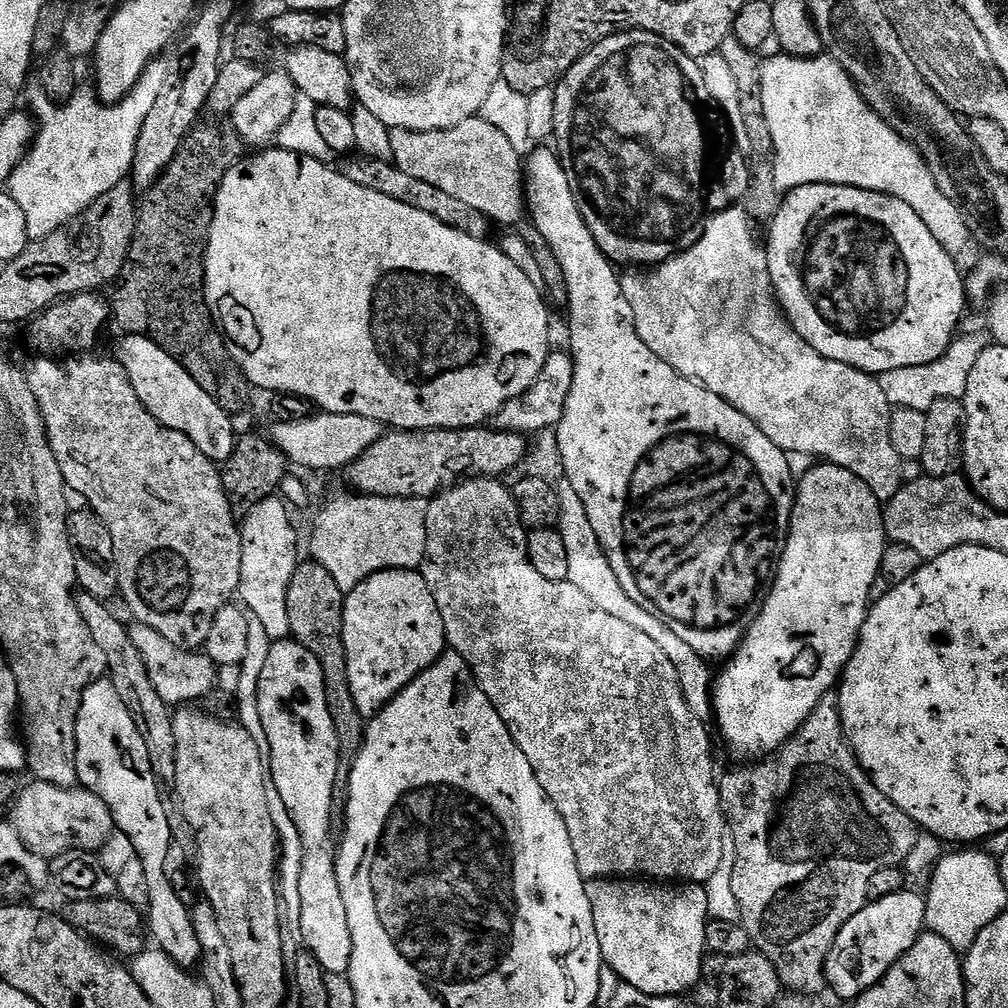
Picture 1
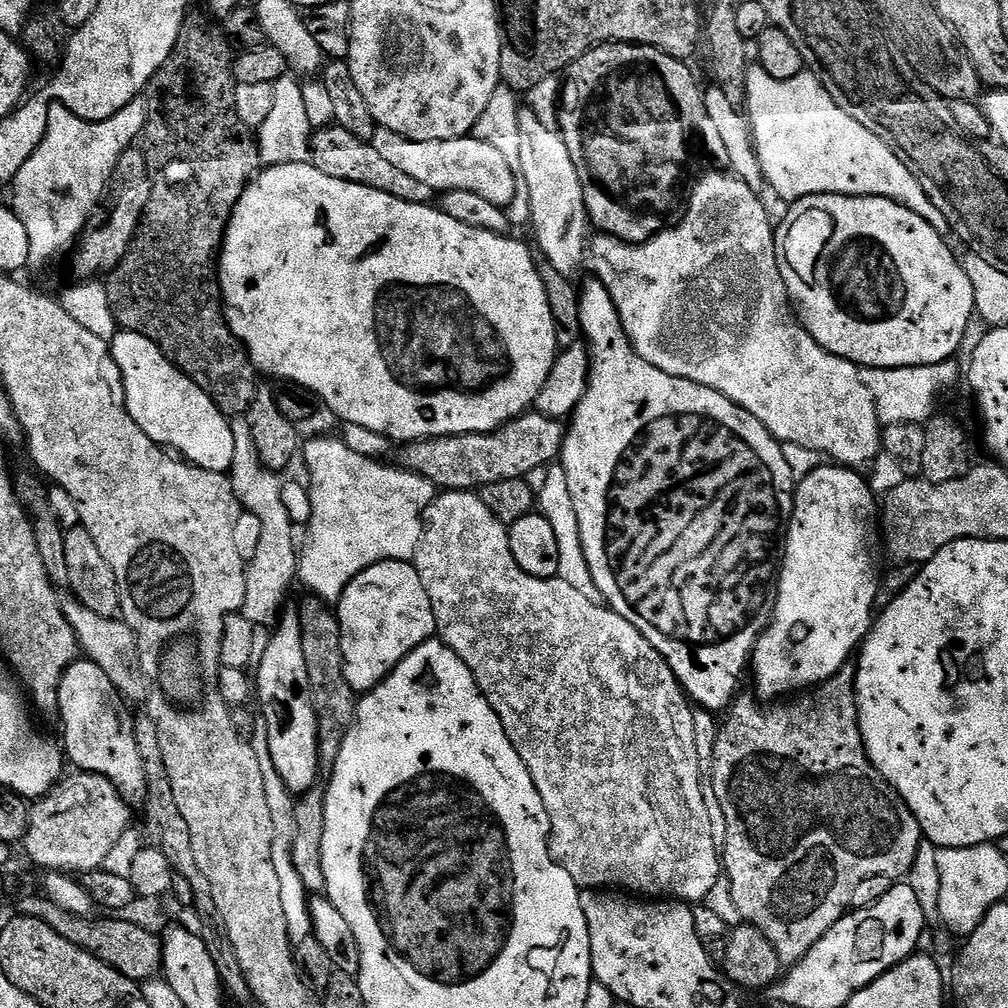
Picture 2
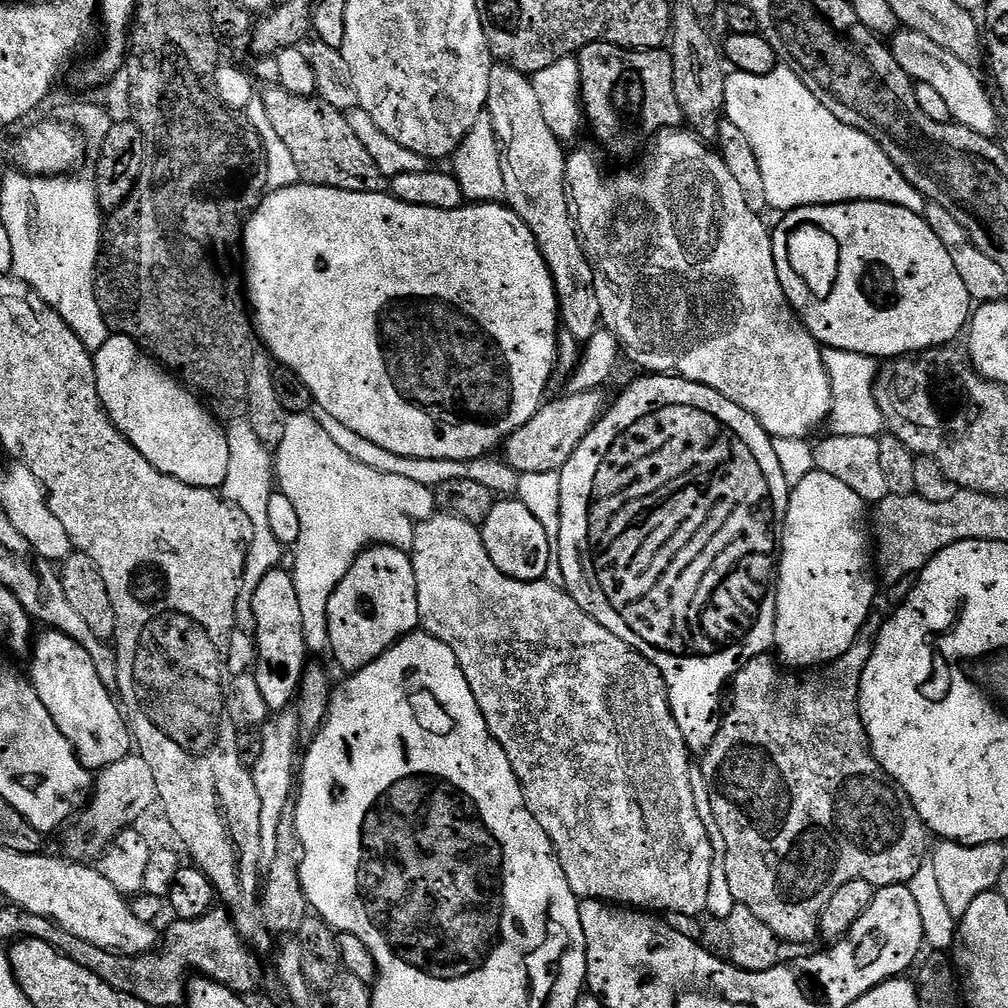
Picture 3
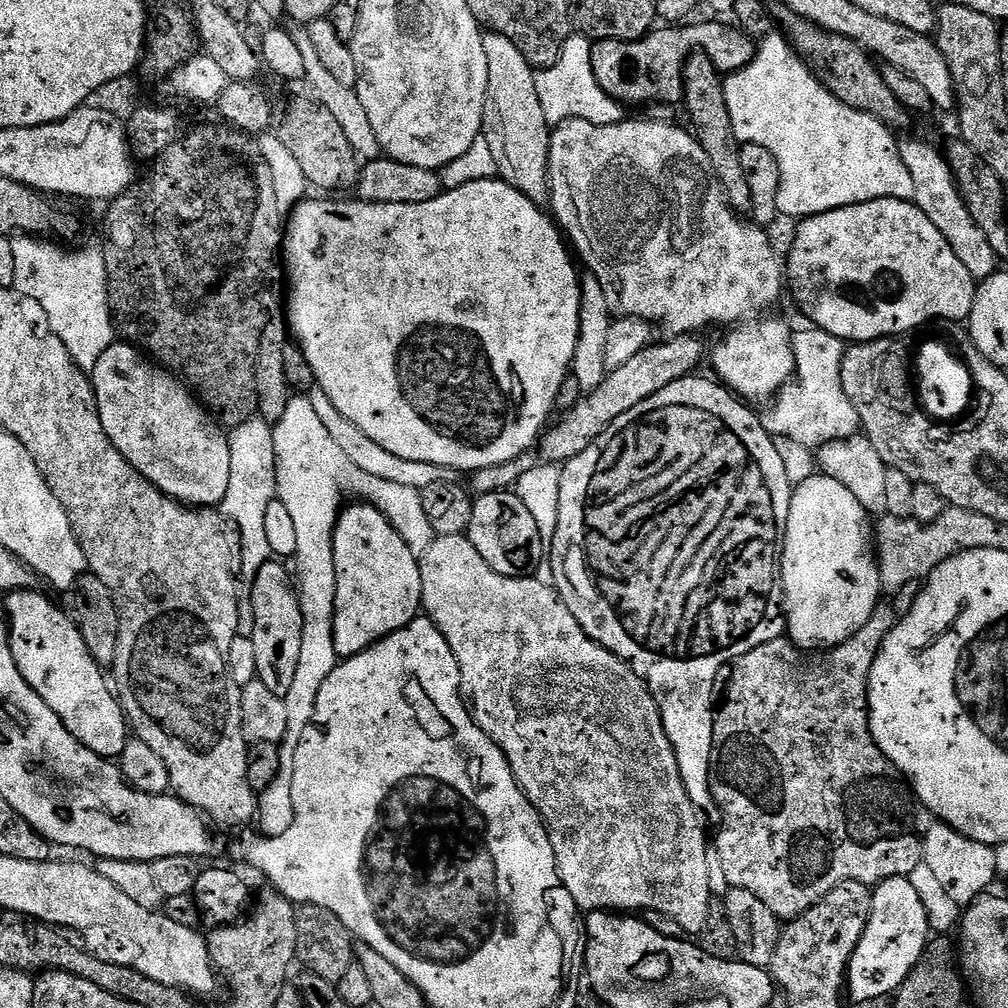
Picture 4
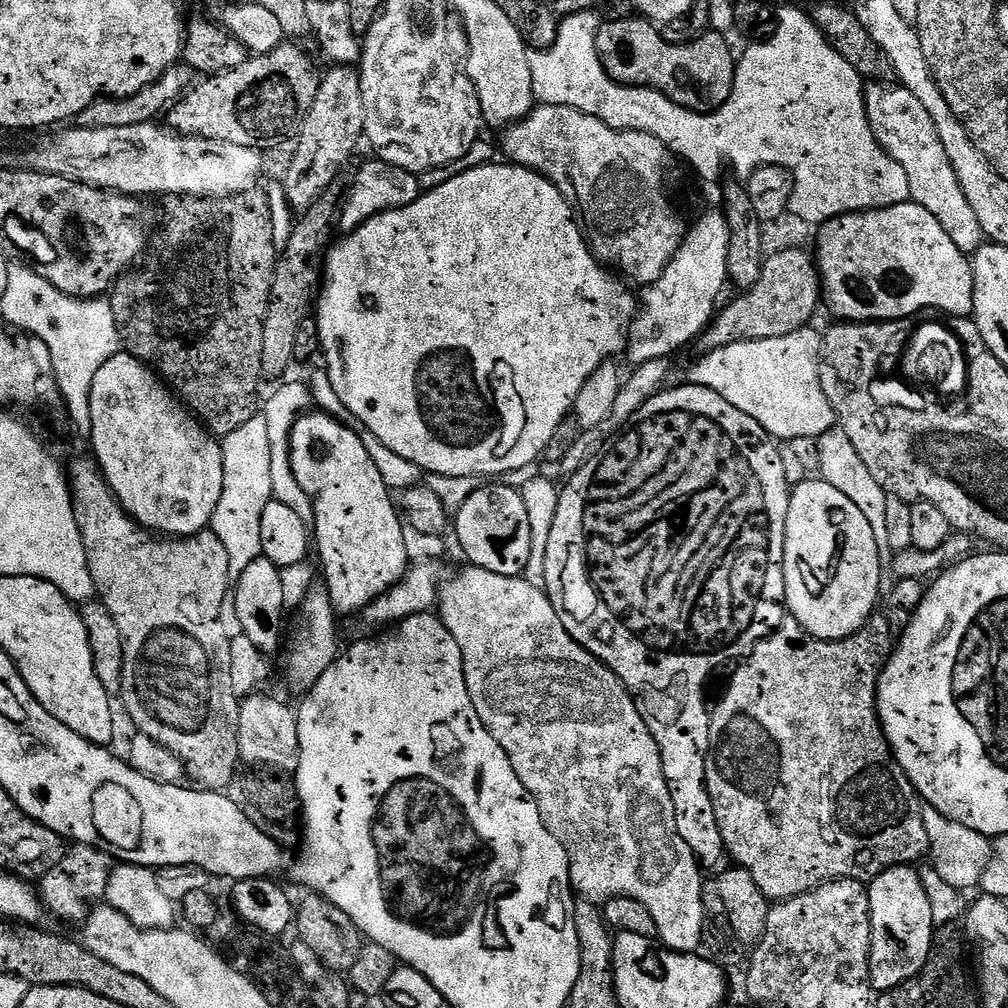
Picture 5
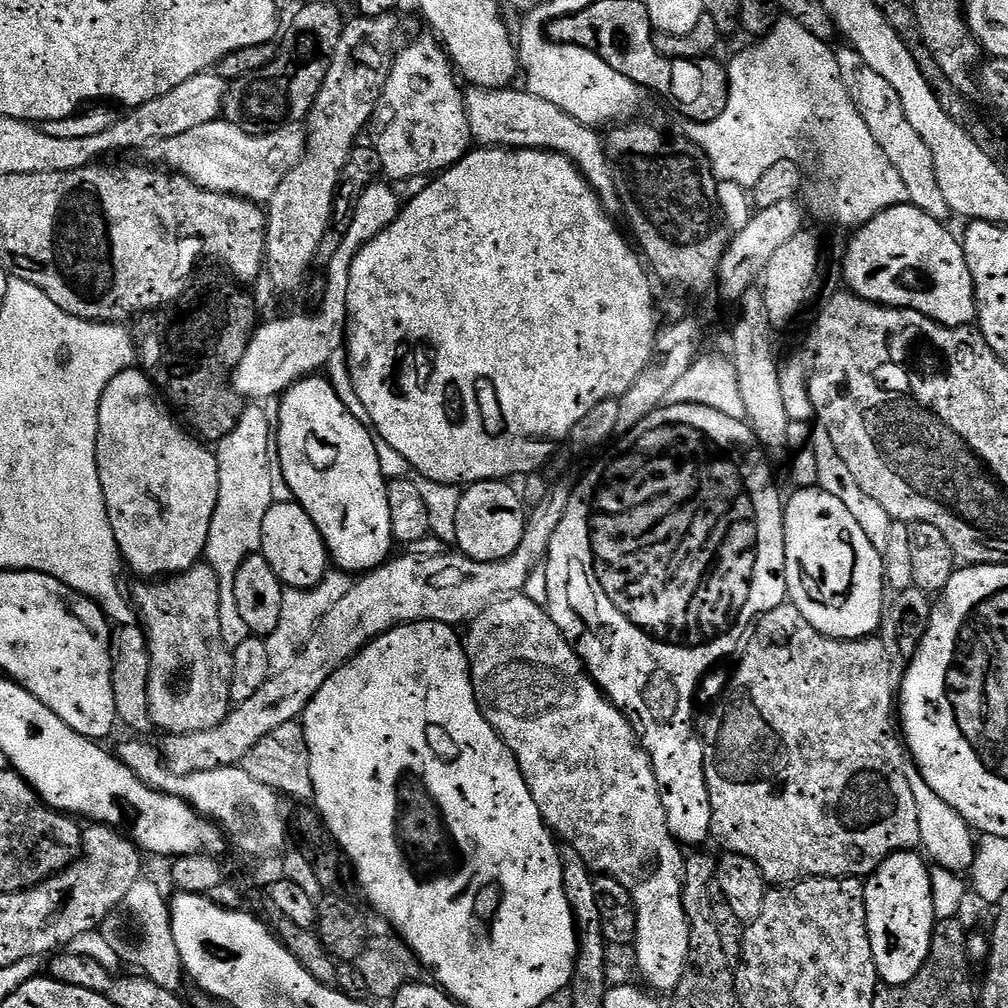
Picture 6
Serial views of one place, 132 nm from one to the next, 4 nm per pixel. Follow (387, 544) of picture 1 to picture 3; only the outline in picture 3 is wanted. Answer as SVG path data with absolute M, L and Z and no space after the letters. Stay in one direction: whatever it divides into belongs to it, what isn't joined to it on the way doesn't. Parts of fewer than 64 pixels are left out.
M296 414L289 419L286 438L274 449L274 480L279 492L294 502L299 521L302 522L298 542L294 546L296 565L291 565L290 571L294 588L298 590L298 602L302 605L302 630L306 646L309 653L327 653L328 603L342 578L346 578L354 562L367 548L389 544L392 548L412 549L416 525L434 515L438 500L431 487L412 482L410 478L402 478L399 474L374 470L350 458L350 454L346 454L346 450L342 450L342 446L338 446L334 438L326 434L326 430L322 430L311 414Z

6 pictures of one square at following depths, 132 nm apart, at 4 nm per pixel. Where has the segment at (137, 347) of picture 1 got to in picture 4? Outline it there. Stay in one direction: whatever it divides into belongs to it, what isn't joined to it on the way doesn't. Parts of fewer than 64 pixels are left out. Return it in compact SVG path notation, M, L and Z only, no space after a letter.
M113 342L106 350L106 354L102 354L102 358L98 358L94 370L90 373L90 379L92 389L96 395L96 401L98 402L98 414L102 418L102 430L106 430L106 438L110 438L110 442L114 442L118 454L122 454L122 458L126 458L126 462L130 462L130 466L134 466L134 470L138 470L138 474L146 477L159 492L164 492L170 499L178 500L182 504L189 506L223 505L224 499L226 498L226 489L230 487L229 433L217 423L212 413L193 395L187 384L173 376L167 368L161 368L159 364L149 359L141 349L127 342Z

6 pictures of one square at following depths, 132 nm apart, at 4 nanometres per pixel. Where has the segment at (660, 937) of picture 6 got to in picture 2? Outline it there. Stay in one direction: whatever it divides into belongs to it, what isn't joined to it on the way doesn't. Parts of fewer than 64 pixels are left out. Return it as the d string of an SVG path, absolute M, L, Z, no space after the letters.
M444 490L437 495L424 512L424 537L420 540L414 563L418 578L422 578L422 586L426 586L426 595L430 597L439 639L454 650L462 662L466 662L481 694L486 702L490 702L494 714L498 714L514 750L518 750L522 762L526 762L530 778L534 778L534 786L552 823L552 859L564 867L566 874L570 874L581 889L627 890L644 898L675 898L681 902L707 901L710 890L714 890L714 882L722 879L722 856L718 851L717 837L716 840L712 837L712 820L708 817L710 800L698 770L698 746L694 742L692 717L694 708L667 660L650 646L650 642L646 642L637 628L626 622L626 618L603 603L586 598L586 594L578 594L570 582L559 578L543 580L523 572L510 550L508 528L475 491Z

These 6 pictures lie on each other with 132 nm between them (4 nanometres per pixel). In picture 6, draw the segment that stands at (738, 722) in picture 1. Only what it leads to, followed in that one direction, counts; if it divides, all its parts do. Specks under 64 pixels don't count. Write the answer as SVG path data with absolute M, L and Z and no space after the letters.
M819 486L801 488L793 492L792 497L787 497L784 506L784 549L786 550L788 600L794 606L798 606L802 618L806 618L806 622L810 622L810 626L814 626L814 630L818 630L821 636L831 636L833 640L863 640L866 636L879 633L880 619L886 609L886 598L884 602L886 579L884 577L884 558L881 549L876 548L874 542L870 542L870 538L866 538L862 526L858 526L857 520L850 514L850 510L846 510L846 506L842 506L842 502L838 502L838 498L834 498L834 494L826 494Z

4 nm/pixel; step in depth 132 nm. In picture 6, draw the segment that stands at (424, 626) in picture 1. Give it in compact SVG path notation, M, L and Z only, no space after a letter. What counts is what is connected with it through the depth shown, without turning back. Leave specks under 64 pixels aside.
M313 374L293 384L279 397L280 427L275 429L278 442L275 455L282 462L286 486L290 486L295 503L310 514L318 534L328 547L331 563L341 572L365 574L374 571L393 555L394 541L390 526L389 481L382 474L378 453L374 450L366 426L342 406L342 398L334 394L334 386L323 375Z

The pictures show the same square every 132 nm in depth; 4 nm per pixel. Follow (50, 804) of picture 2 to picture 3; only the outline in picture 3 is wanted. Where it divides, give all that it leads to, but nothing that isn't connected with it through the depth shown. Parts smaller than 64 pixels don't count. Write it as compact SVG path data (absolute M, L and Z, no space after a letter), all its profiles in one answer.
M130 754L99 769L94 780L94 795L75 821L76 829L68 836L69 846L76 851L75 859L80 862L99 861L100 855L108 849L109 842L123 828L133 827L137 823L135 820L142 819L157 804L158 782L154 782L154 770L150 770L150 762L146 762L146 758L139 754Z

